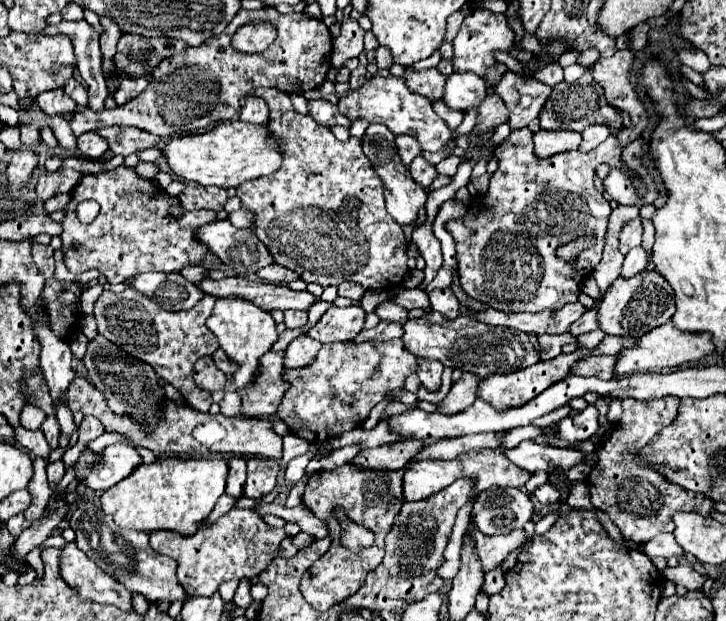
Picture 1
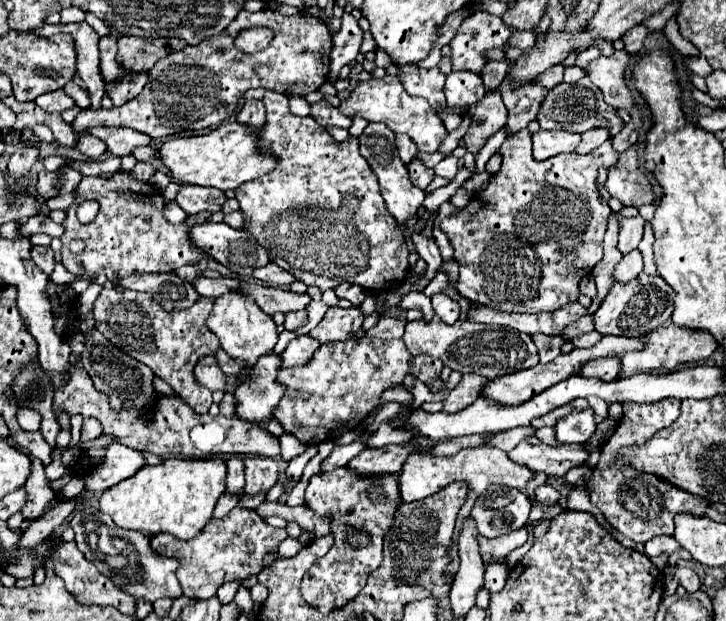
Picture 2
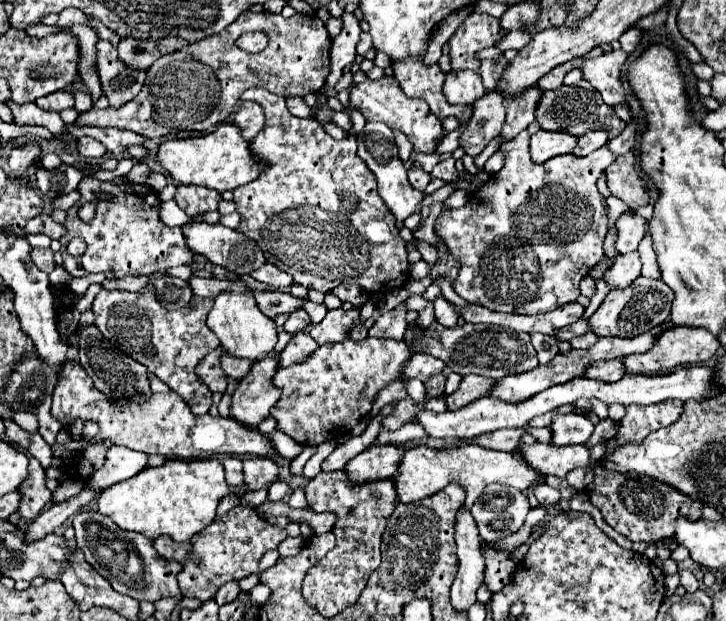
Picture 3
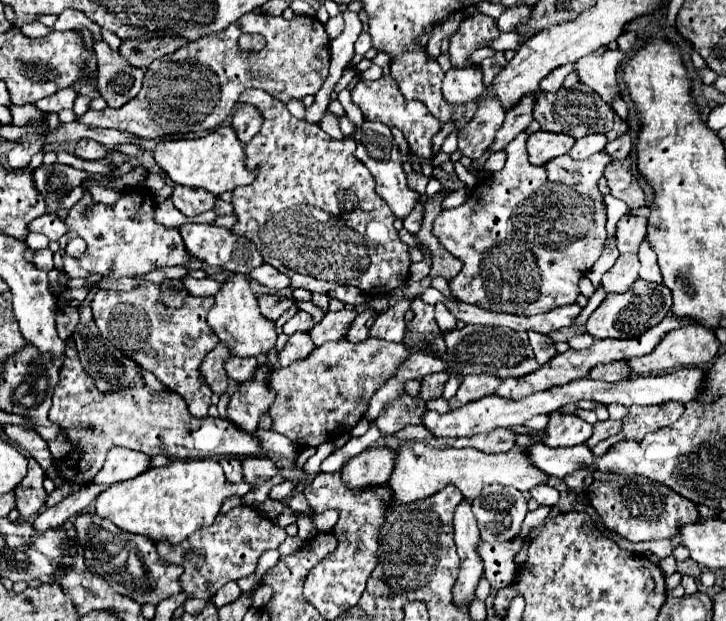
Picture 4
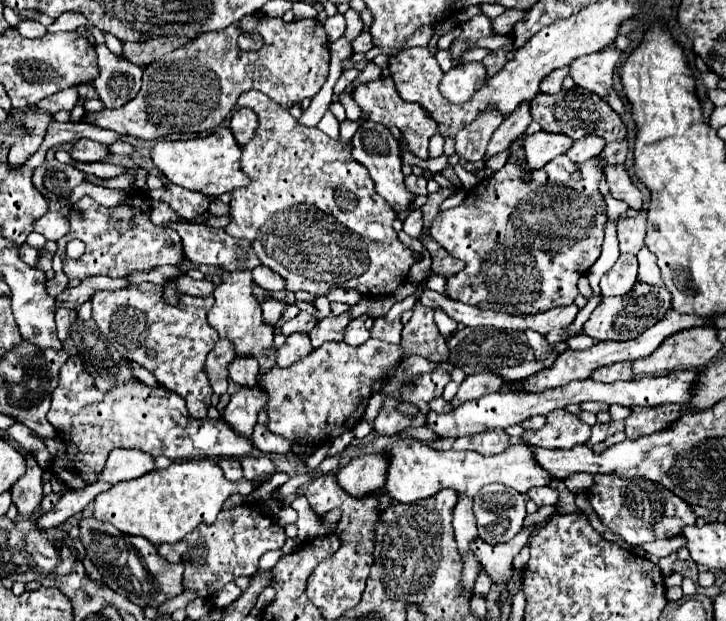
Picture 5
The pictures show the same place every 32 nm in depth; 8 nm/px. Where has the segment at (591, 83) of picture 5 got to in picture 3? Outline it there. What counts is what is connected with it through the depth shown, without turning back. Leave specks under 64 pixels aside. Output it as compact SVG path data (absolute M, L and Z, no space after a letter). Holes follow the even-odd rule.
M614 50L610 54L586 60L580 68L584 72L584 78L592 82L592 86L602 94L604 102L610 106L628 104L628 94L620 78L620 70L624 68L626 60L628 54L624 50Z

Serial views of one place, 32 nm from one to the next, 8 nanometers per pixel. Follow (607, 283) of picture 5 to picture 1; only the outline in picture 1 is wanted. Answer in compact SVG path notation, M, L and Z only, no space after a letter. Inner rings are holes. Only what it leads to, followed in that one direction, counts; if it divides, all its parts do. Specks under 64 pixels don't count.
M642 246L632 248L624 258L624 266L622 266L620 276L634 276L636 272L642 272L648 264L648 258L650 258L650 254Z

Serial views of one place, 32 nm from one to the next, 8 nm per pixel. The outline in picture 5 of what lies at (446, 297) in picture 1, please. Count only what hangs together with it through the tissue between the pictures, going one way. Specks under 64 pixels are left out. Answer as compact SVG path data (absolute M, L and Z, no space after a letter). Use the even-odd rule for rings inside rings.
M436 308L434 320L436 320L436 326L440 328L440 334L442 334L442 336L450 336L450 332L456 332L456 326L458 326L456 320L450 318L442 308Z

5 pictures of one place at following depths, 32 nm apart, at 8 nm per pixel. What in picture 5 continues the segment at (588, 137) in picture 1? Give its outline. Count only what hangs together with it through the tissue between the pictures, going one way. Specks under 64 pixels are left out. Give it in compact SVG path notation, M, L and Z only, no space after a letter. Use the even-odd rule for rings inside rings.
M584 136L572 144L572 148L566 152L566 156L574 162L584 162L596 154L600 154L606 146L606 140L602 136Z

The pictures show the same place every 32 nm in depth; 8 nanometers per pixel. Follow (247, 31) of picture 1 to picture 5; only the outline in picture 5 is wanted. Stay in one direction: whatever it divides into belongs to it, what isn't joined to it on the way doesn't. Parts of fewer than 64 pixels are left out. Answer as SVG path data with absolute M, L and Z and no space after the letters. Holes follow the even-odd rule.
M242 33L240 38L238 38L238 46L240 46L242 50L260 50L262 44L264 44L264 40L262 40L262 37L258 36L258 34Z

